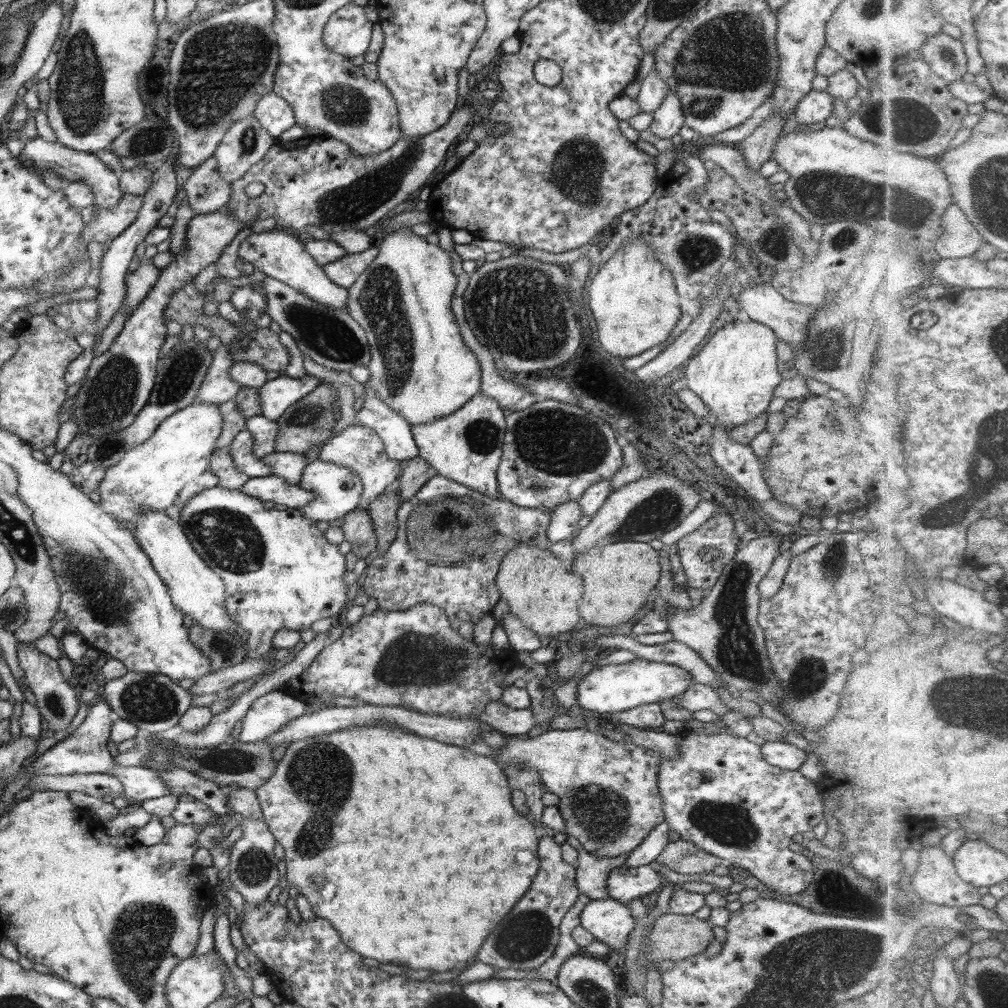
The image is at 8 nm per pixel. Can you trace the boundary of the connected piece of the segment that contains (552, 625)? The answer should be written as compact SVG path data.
M518 543L502 559L495 583L510 612L544 642L572 631L580 622L578 603L583 591L582 577L572 572L571 566L556 557L550 548Z

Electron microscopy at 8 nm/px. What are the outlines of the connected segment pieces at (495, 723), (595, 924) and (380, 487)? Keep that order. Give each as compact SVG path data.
M502 701L488 702L479 719L505 736L526 736L536 725L529 708L512 710Z
M614 899L591 900L580 913L580 920L585 930L594 935L597 940L607 942L610 952L625 946L627 936L636 927L628 904Z
M349 425L341 430L326 443L321 449L319 458L322 461L338 463L339 465L348 467L354 474L357 474L362 481L364 490L361 494L359 506L361 509L368 510L368 504L384 490L399 480L401 471L401 462L392 460L385 454L385 444L381 441L372 429L364 425Z

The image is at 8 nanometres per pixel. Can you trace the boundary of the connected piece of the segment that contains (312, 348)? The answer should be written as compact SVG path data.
M268 276L260 284L267 292L266 314L279 324L282 330L292 335L302 354L306 354L320 366L347 373L354 366L368 366L371 350L365 330L347 310L334 310L328 306L322 308L322 304L310 300L303 292Z

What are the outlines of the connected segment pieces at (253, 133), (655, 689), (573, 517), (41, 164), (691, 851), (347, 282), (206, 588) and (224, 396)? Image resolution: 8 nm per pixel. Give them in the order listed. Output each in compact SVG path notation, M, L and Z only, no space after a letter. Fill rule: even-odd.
M250 114L237 120L226 132L214 152L216 170L226 182L234 182L268 152L274 137Z
M637 657L628 664L608 664L594 668L586 674L576 686L577 703L589 715L611 716L616 712L625 712L641 704L652 704L681 696L695 682L688 671L662 662L648 662Z
M578 501L560 503L560 506L552 511L546 531L548 540L555 543L575 535L580 528L578 521L582 517L583 512Z
M38 135L25 144L22 154L27 160L28 167L35 172L42 174L43 171L50 170L59 177L62 176L66 182L84 182L84 184L88 184L92 188L94 202L99 208L110 209L120 203L122 197L124 197L124 192L120 190L118 176L96 154L72 150L59 142L43 140Z
M684 839L668 843L655 861L678 874L688 876L712 872L716 866L725 863L723 858L718 858L696 846L696 843Z
M371 246L364 252L348 254L334 262L325 264L323 269L328 278L338 286L350 288L359 279L364 270L370 266L378 253L378 248Z
M142 511L135 522L133 535L140 548L149 556L153 567L169 588L172 602L184 613L192 616L194 622L217 631L240 633L246 641L248 633L243 631L226 612L225 584L223 578L207 565L194 550L184 534L183 526L162 511Z
M220 345L213 354L212 364L195 400L219 405L234 399L242 387L230 376L229 370L234 363L229 348Z

